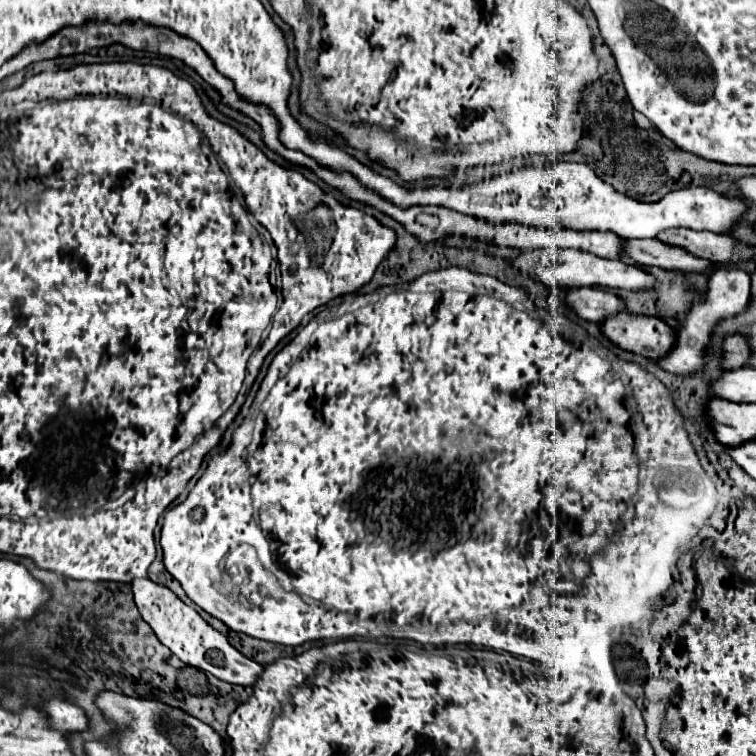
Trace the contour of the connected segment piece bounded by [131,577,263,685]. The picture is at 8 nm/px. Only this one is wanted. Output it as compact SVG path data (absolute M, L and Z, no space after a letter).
M147 577L135 579L131 585L133 585L135 603L139 607L143 621L149 623L149 627L155 631L157 639L165 647L169 647L183 663L197 667L201 671L207 671L207 673L211 673L227 683L235 683L235 685L253 685L257 681L263 667L259 663L247 659L245 655L241 655L235 647L231 647L229 641L225 639L225 635L221 635L219 631L209 627L209 623L205 623L199 617L199 613L195 609L191 609L189 605L185 605L171 589L157 585Z

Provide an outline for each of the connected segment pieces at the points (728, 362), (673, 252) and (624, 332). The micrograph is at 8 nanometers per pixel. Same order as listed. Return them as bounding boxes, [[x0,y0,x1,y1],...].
[[721,335,749,369],[623,239,711,271],[599,311,675,359]]

